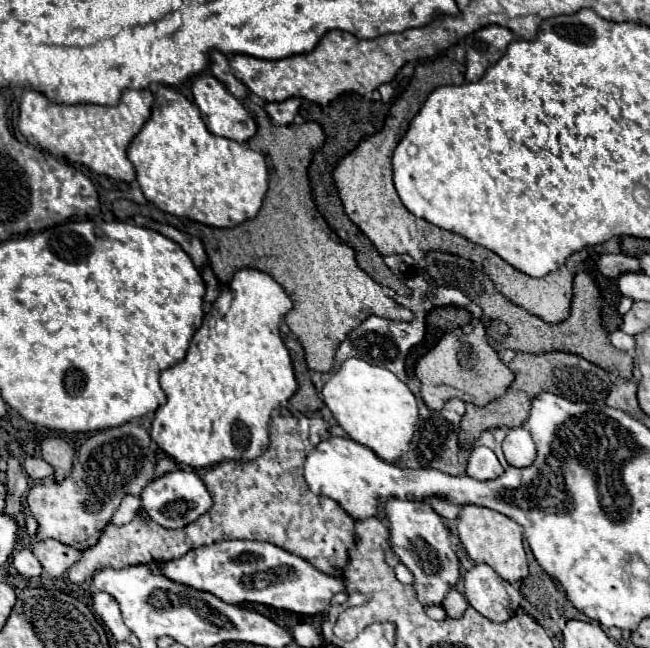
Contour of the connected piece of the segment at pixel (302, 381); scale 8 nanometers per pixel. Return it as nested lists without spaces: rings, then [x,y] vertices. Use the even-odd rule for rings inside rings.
[[[286,336],[284,338],[284,344],[290,352],[290,358],[292,358],[292,366],[294,366],[294,374],[296,374],[296,380],[298,380],[298,390],[296,394],[290,398],[290,404],[300,410],[300,412],[316,412],[320,410],[324,404],[310,380],[310,370],[306,366],[306,360],[304,360],[304,350],[298,342],[296,336]]]

